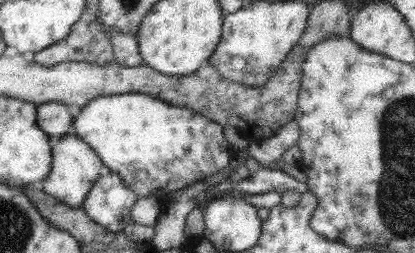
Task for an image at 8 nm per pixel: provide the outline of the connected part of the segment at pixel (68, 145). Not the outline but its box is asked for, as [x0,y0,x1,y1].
[43,133,103,208]

